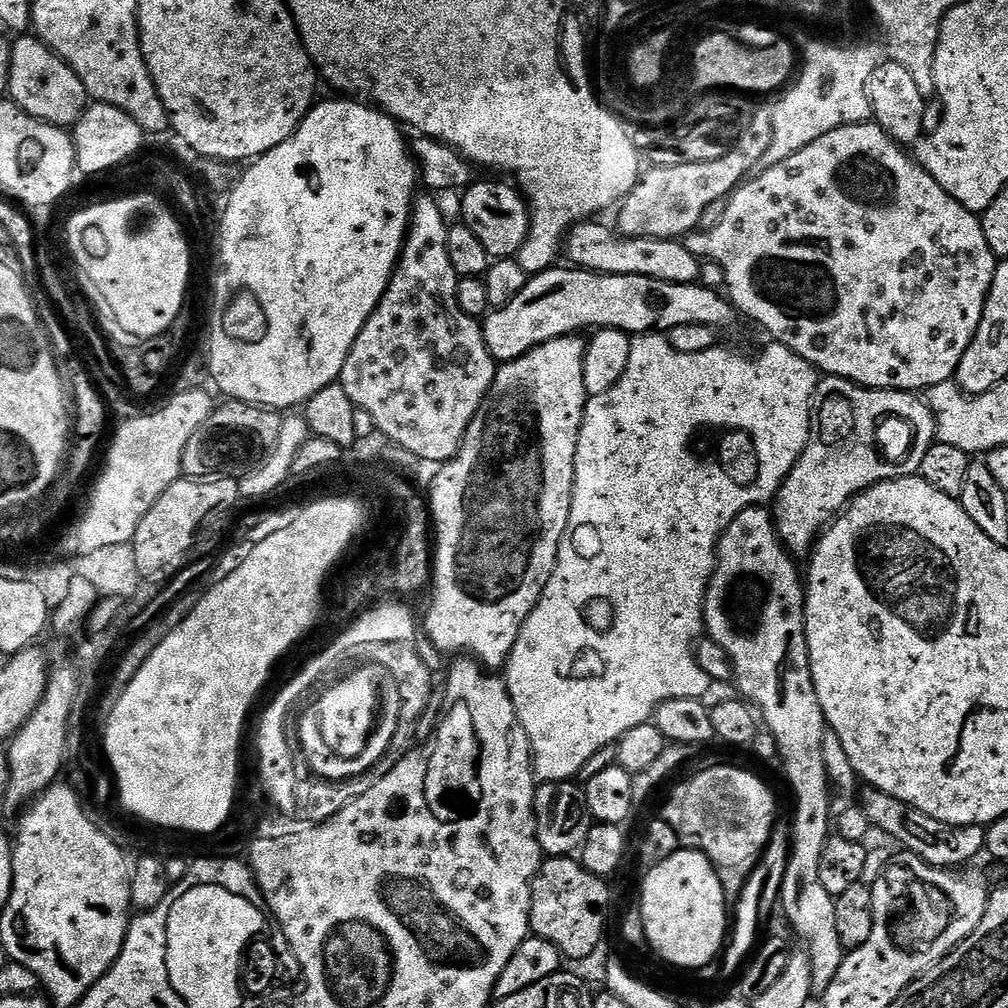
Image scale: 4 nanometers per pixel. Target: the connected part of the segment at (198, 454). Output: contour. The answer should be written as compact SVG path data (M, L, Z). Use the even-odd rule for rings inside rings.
M229 399L228 404L217 407L206 418L199 430L186 442L182 458L182 472L194 480L209 478L243 478L256 471L267 460L280 437L282 416L279 411L244 404Z

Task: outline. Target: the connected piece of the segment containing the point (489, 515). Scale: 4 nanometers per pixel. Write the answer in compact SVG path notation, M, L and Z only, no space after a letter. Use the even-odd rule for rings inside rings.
M573 334L571 336L559 336L557 340L551 340L545 344L540 345L539 348L534 348L527 352L525 356L520 356L516 360L509 360L501 363L496 370L496 377L492 383L492 391L488 393L488 397L484 399L484 404L478 410L476 417L470 422L470 426L464 432L464 441L460 444L458 454L452 460L448 460L445 464L439 465L436 477L432 480L432 489L429 490L428 496L426 492L426 500L430 505L432 513L432 531L434 533L434 555L432 557L432 578L430 581L430 589L432 588L432 605L428 608L428 617L424 620L424 628L428 631L428 636L441 648L444 652L460 652L456 654L467 654L469 657L475 658L485 669L500 670L508 663L508 655L512 653L514 642L518 638L518 634L522 630L522 626L526 622L526 618L531 614L534 606L540 600L540 595L544 592L544 584L552 576L552 571L556 565L558 558L558 550L562 538L568 529L568 519L570 518L570 506L572 505L572 491L574 490L574 474L576 473L576 451L578 450L578 438L580 437L580 427L584 421L584 408L587 406L590 399L587 388L584 385L584 354L585 341L580 341L579 335Z

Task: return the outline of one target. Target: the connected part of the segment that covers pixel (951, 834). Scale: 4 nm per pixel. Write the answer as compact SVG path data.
M868 786L858 796L859 807L863 808L866 818L872 823L873 829L885 832L892 840L901 844L901 849L907 850L911 855L925 860L935 868L949 870L968 866L979 852L985 851L984 834L985 825L971 824L965 828L953 828L951 824L938 822L938 818L930 818L930 814L922 814L917 808L910 808L906 802L886 794L882 790Z

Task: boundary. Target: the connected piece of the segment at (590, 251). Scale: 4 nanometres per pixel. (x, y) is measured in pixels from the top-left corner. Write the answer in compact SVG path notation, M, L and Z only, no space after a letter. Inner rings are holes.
M585 222L576 225L566 237L566 256L567 263L580 270L587 270L597 274L607 274L610 276L645 276L654 278L662 282L671 284L695 284L700 278L701 257L695 256L687 243L677 240L646 240L643 238L621 238L615 231L612 232L600 222Z

